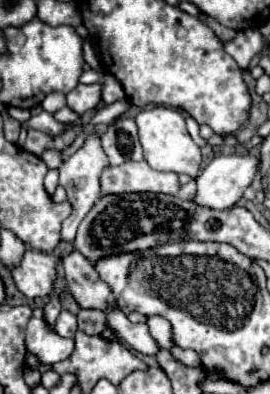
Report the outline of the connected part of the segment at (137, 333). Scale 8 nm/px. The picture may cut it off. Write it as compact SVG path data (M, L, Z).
M111 309L107 313L109 327L137 353L141 355L155 355L159 351L157 341L149 335L149 329L145 323L131 323L125 313L119 309Z

